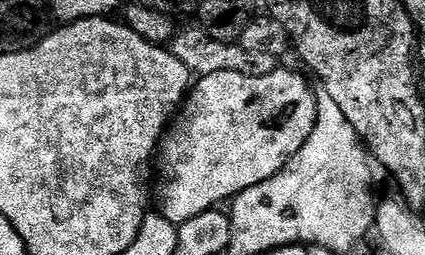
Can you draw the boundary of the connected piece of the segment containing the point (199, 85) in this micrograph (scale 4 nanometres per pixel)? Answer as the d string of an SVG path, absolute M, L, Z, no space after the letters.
M276 67L268 75L260 75L259 77L249 77L236 71L216 71L216 75L198 77L193 82L180 112L171 120L166 132L162 135L162 140L158 143L156 176L152 181L153 196L154 193L158 196L156 212L177 227L188 219L196 219L196 215L206 213L209 209L221 206L221 201L223 203L229 202L236 194L248 191L248 187L256 187L256 183L264 183L264 179L272 179L272 175L279 173L294 158L296 151L300 151L300 147L304 147L308 135L312 135L312 127L318 118L318 102L319 98L317 96L314 97L309 83L300 74L293 73L290 69L282 69L282 67Z

